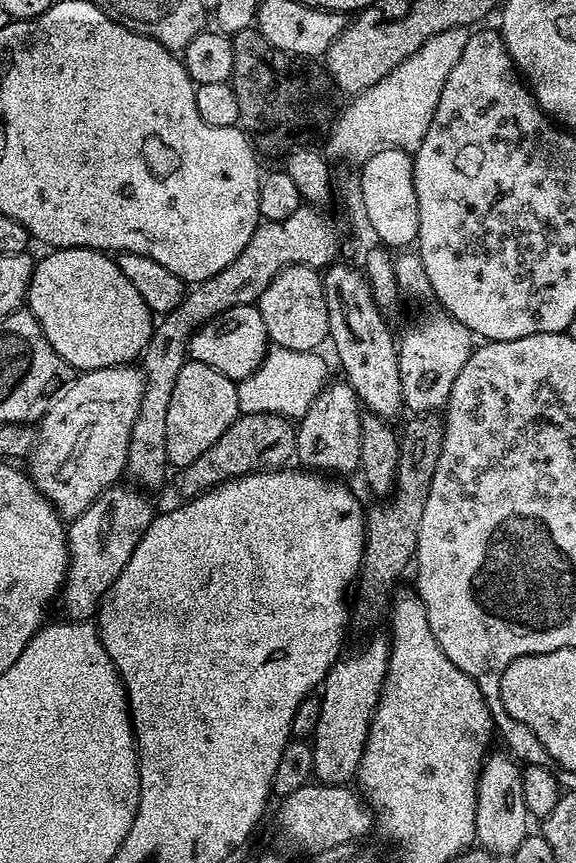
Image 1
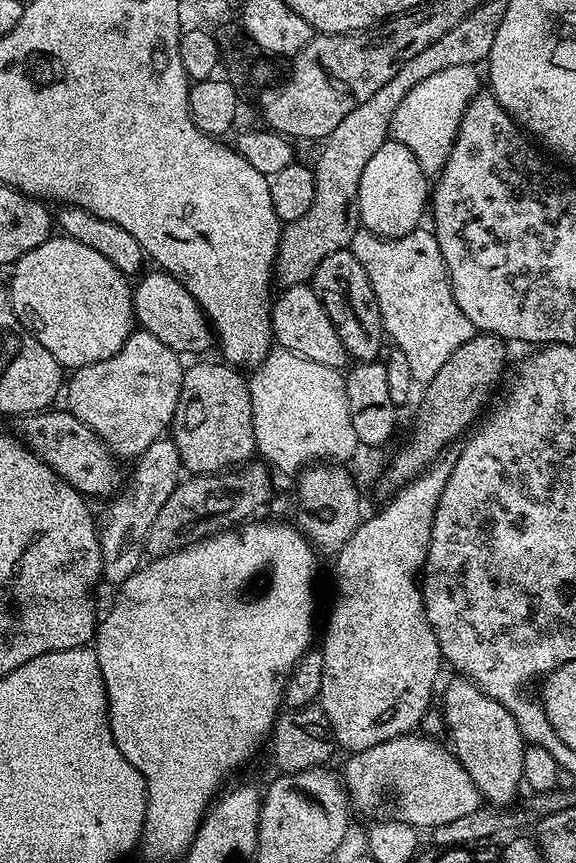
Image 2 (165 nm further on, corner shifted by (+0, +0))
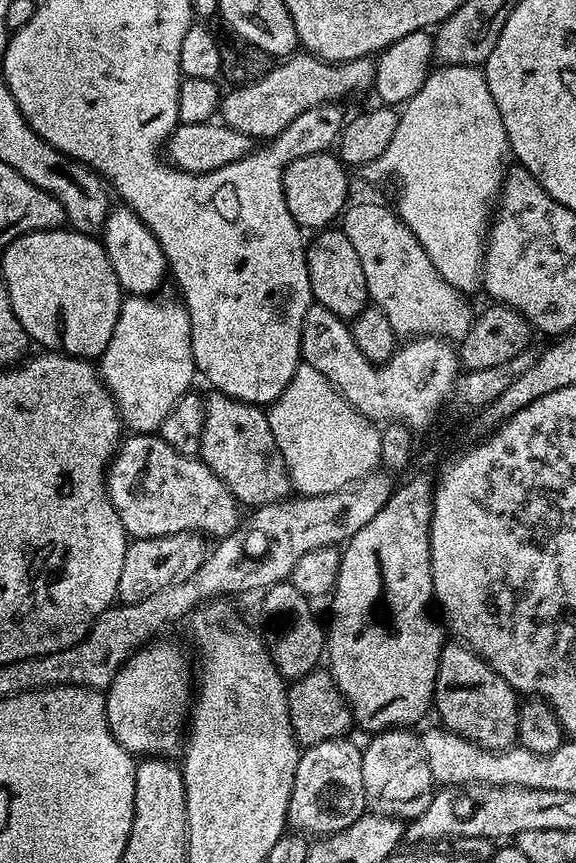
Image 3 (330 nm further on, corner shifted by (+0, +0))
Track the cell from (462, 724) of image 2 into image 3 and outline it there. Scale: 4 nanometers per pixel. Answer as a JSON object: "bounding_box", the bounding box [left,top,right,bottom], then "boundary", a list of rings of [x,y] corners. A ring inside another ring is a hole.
{"bounding_box":[434,642,518,752],"boundary":[[[463,642],[445,643],[444,649],[440,651],[434,712],[440,715],[439,723],[449,732],[458,734],[478,746],[489,748],[491,752],[503,752],[505,748],[511,748],[517,743],[518,693],[508,685],[506,678],[498,675],[490,664]]]}

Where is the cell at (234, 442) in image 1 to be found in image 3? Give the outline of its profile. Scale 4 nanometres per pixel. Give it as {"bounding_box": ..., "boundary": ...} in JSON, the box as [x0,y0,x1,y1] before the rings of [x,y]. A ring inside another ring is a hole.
{"bounding_box":[116,532,210,604],"boundary":[[[179,532],[166,534],[158,538],[132,540],[126,550],[126,562],[122,562],[122,578],[118,578],[116,591],[119,603],[133,604],[146,598],[150,594],[158,594],[158,590],[166,590],[166,586],[174,586],[186,582],[198,566],[202,566],[204,557],[210,548],[205,537],[198,532]]]}

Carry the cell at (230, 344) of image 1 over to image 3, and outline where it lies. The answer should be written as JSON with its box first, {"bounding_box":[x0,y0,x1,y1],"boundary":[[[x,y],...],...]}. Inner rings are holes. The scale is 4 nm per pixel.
{"bounding_box":[102,206,169,296],"boundary":[[[127,206],[113,207],[108,213],[108,222],[102,233],[102,243],[110,262],[114,266],[114,274],[118,278],[121,289],[128,296],[151,296],[159,293],[164,284],[164,276],[169,275],[168,259],[162,254],[162,246],[158,246],[158,238]]]}

